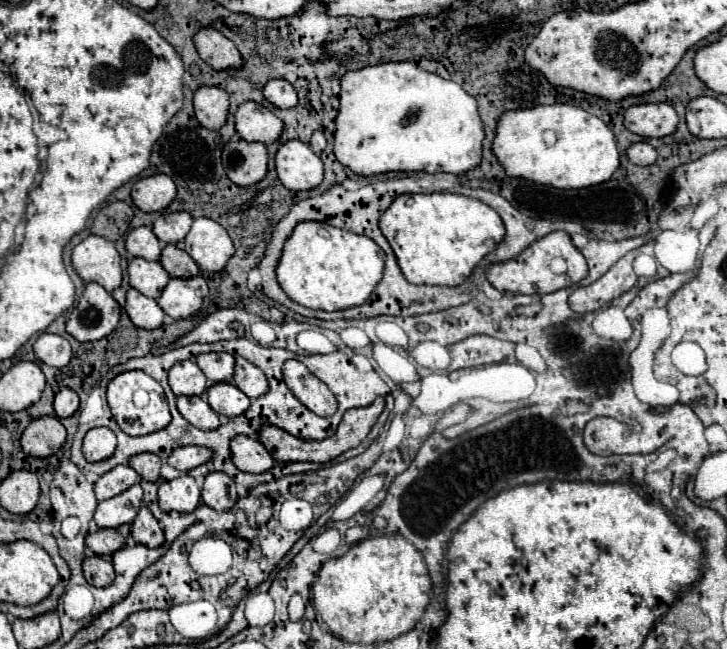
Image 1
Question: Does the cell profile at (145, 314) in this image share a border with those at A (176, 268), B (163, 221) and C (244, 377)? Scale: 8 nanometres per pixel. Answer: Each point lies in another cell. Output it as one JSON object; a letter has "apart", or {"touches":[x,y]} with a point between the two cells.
{"A":"apart","B":"apart","C":"apart"}

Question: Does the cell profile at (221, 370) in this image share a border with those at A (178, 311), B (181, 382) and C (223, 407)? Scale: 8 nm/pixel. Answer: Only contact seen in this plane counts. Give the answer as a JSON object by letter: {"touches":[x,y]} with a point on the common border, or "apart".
{"A":"apart","B":{"touches":[201,371]},"C":{"touches":[220,382]}}

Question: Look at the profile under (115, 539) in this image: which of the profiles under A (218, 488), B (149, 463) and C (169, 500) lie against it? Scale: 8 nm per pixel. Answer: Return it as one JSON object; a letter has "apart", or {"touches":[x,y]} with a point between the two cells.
{"A":"apart","B":"apart","C":"apart"}

